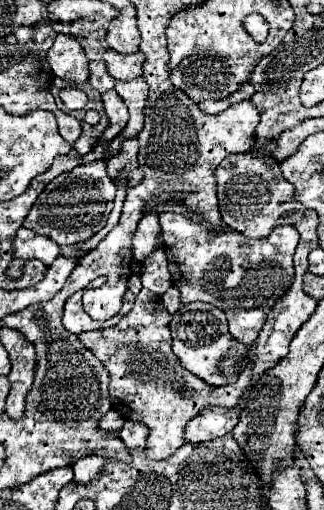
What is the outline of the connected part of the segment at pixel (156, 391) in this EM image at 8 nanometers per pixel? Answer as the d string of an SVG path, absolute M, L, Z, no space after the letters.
M130 276L128 288L134 292L136 302L130 314L126 314L118 326L106 330L82 332L80 342L94 352L94 356L108 368L110 372L110 400L112 408L124 420L142 422L148 426L148 444L146 458L150 460L166 460L184 444L184 428L186 422L196 416L206 406L226 406L236 408L242 392L248 388L252 378L252 362L254 354L250 352L250 364L240 374L234 384L214 388L200 378L194 378L192 372L182 368L178 358L170 348L170 314L164 310L162 300L152 292L142 288L138 276Z

